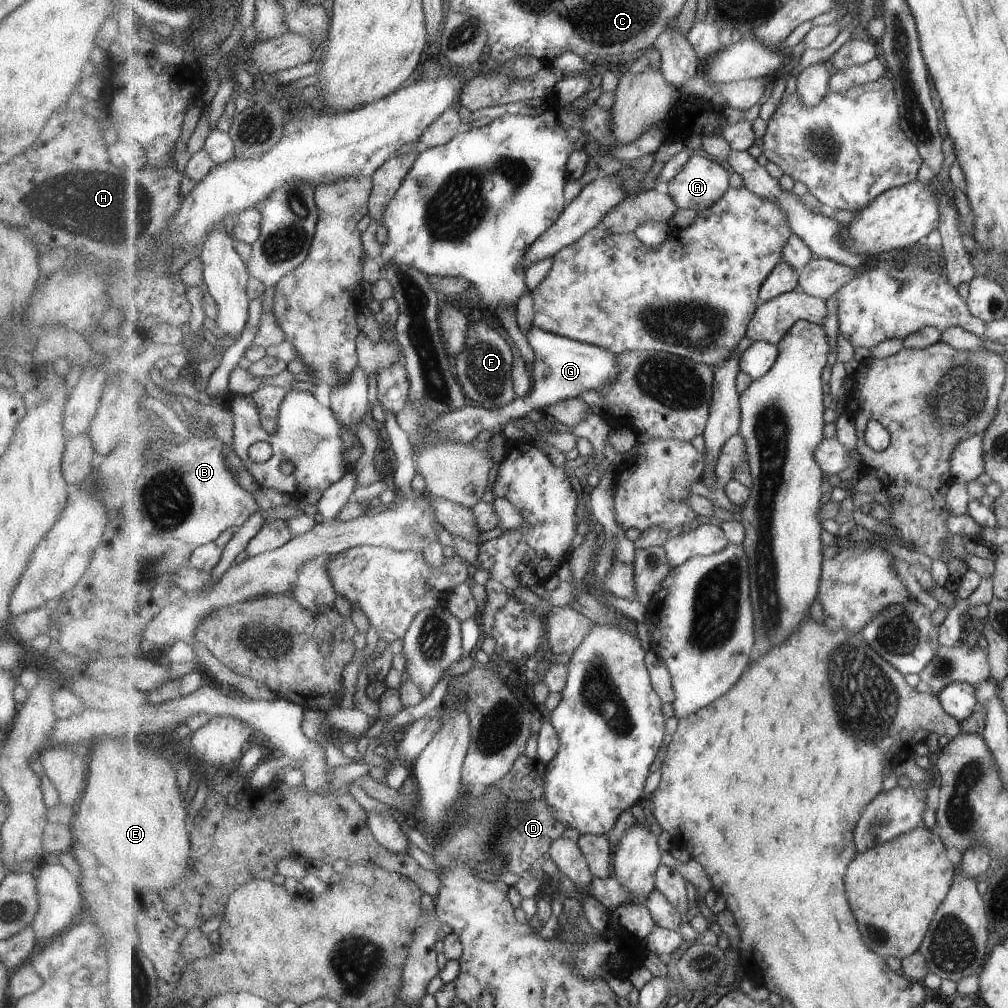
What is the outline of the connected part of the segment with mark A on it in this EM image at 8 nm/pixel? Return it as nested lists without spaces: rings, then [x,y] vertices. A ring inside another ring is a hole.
[[[692,156],[689,164],[666,189],[677,206],[697,213],[715,205],[729,191],[731,176],[721,166],[703,156]]]

